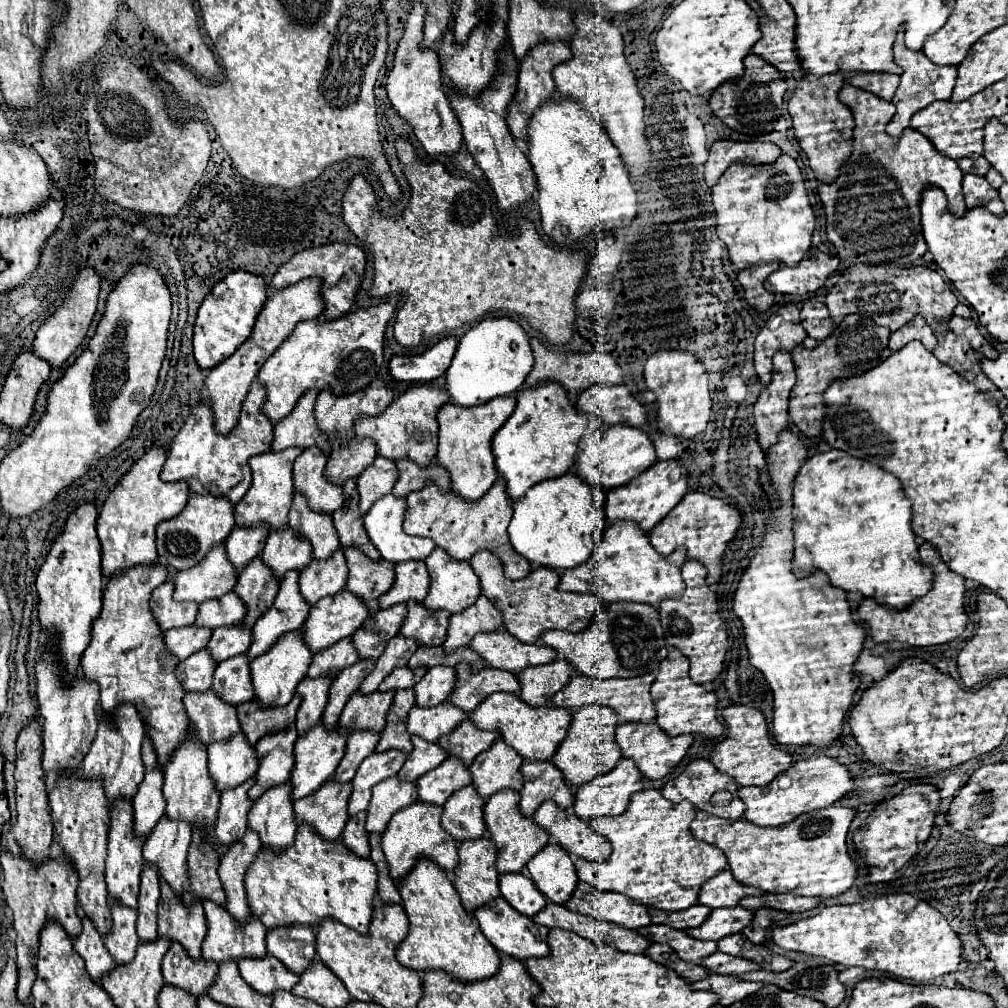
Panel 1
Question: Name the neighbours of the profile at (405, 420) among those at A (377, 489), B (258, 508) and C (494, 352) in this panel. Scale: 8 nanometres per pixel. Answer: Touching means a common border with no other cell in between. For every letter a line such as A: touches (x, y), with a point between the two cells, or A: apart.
A: touches (385, 456)
B: apart
C: touches (448, 394)

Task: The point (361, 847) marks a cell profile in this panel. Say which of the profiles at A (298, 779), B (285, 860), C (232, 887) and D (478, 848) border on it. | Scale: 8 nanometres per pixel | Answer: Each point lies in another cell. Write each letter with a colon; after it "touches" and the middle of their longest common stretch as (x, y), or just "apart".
A: apart
B: touches (353, 851)
C: apart
D: apart

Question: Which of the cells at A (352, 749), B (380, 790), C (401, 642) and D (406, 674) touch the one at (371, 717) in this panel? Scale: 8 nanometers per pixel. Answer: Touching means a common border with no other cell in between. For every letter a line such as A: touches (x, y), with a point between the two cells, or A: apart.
A: touches (365, 730)
B: apart
C: touches (367, 693)
D: touches (386, 691)

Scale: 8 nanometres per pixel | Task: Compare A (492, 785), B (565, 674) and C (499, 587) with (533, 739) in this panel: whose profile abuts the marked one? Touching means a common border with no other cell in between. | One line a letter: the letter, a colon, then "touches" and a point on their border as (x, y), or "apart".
A: touches (512, 747)
B: touches (529, 703)
C: apart

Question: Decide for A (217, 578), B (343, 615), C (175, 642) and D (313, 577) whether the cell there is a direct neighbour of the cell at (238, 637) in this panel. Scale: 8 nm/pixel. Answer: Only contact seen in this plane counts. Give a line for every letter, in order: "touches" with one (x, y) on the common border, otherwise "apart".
A: apart
B: apart
C: touches (209, 638)
D: apart

